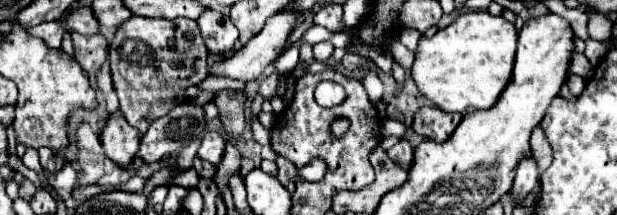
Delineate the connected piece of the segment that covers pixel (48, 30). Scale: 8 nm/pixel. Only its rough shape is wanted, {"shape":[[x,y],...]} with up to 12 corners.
{"shape":[[60,22],[28,28],[50,48],[60,48],[64,28]]}

